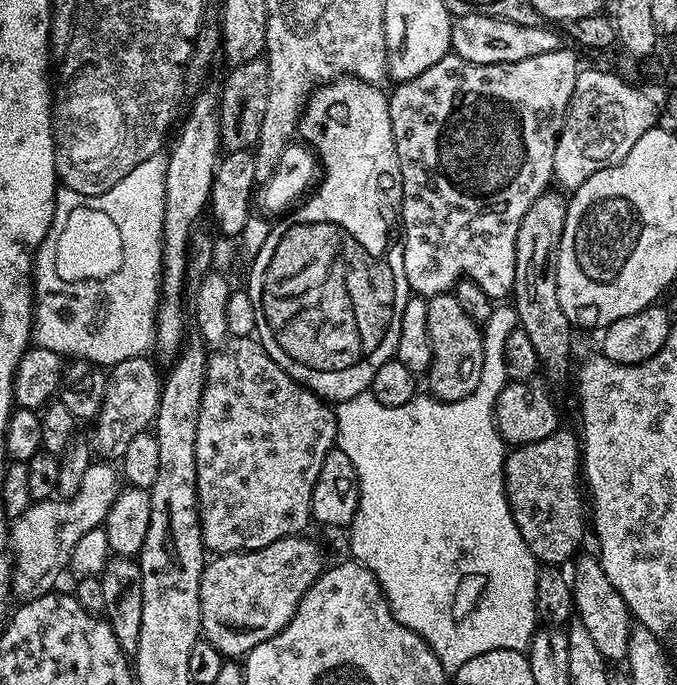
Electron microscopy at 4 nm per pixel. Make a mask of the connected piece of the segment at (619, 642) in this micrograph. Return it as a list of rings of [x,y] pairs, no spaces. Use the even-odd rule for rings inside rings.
[[[580,554],[575,557],[571,565],[572,572],[570,571],[575,619],[582,626],[586,626],[586,631],[590,633],[594,646],[598,646],[605,660],[609,662],[627,661],[630,634],[634,627],[632,612],[626,606],[622,594],[614,590],[610,578],[606,578],[606,570],[602,570],[599,559],[595,555],[584,555]]]

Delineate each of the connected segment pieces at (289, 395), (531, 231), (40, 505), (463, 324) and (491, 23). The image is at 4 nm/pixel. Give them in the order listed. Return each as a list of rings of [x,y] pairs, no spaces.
[[[252,336],[228,338],[209,355],[208,365],[206,366],[206,382],[202,390],[202,406],[198,410],[198,438],[194,438],[194,458],[196,459],[196,489],[198,490],[198,502],[200,503],[200,529],[202,530],[202,538],[204,540],[205,549],[212,554],[223,554],[225,552],[249,552],[250,550],[258,550],[270,546],[270,542],[278,542],[287,536],[299,536],[305,531],[304,527],[310,524],[312,520],[312,495],[314,494],[314,482],[318,482],[318,470],[322,470],[322,461],[326,458],[326,454],[331,448],[336,447],[336,414],[335,411],[315,392],[299,384],[294,378],[290,378],[290,374],[286,374],[286,370],[282,370],[282,366],[278,366],[278,362],[274,362],[274,358],[270,358],[270,354],[266,354],[266,350],[261,346],[260,341]]]
[[[544,191],[532,203],[530,210],[526,210],[522,218],[522,226],[518,226],[514,286],[510,293],[520,319],[518,326],[530,337],[534,350],[538,350],[543,375],[548,375],[549,381],[567,378],[568,371],[572,368],[572,332],[574,333],[573,324],[566,318],[566,314],[562,314],[562,302],[558,302],[556,281],[556,267],[566,226],[568,200],[559,191],[552,191]]]
[[[92,462],[83,475],[82,486],[78,489],[78,494],[71,500],[53,498],[50,500],[38,500],[28,505],[28,509],[18,517],[15,517],[10,524],[10,555],[14,561],[14,571],[12,583],[10,585],[13,593],[17,592],[20,598],[33,600],[42,598],[47,592],[53,591],[60,580],[63,572],[69,571],[74,554],[74,546],[78,546],[78,541],[82,539],[82,534],[86,534],[92,528],[103,525],[108,516],[108,508],[121,487],[122,476],[117,465],[112,462]]]
[[[445,294],[433,296],[428,300],[426,310],[426,326],[430,330],[430,346],[432,347],[432,361],[426,373],[428,379],[427,391],[437,400],[461,400],[466,398],[478,386],[478,378],[482,378],[482,358],[484,357],[484,333],[481,325],[458,306],[455,295]]]
[[[466,14],[452,21],[452,52],[471,64],[509,64],[522,58],[534,58],[534,54],[550,54],[562,46],[562,36],[551,32],[548,26],[518,26],[502,18],[490,18],[482,14]]]

